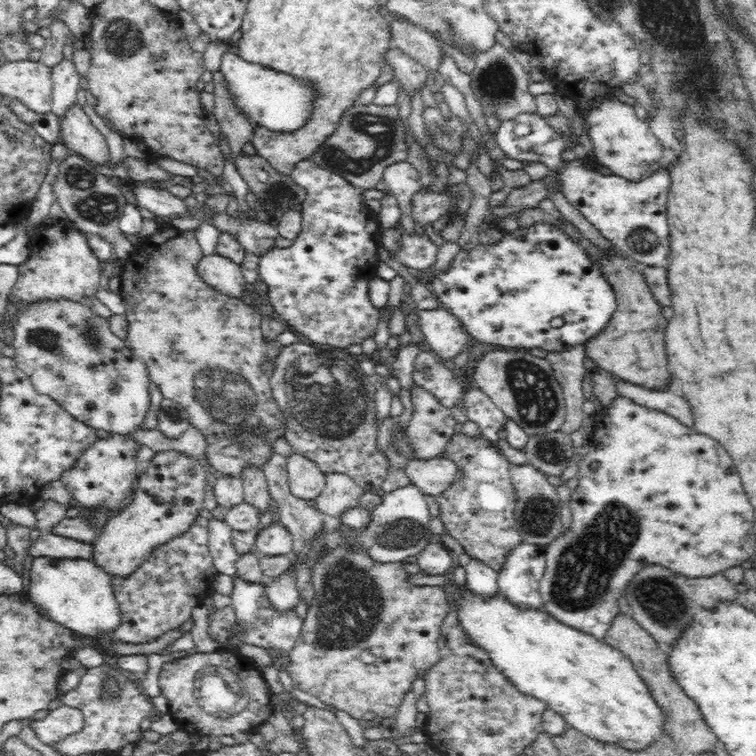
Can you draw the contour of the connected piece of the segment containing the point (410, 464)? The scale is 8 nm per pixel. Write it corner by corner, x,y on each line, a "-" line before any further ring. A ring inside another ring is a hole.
446,457
428,458
420,460
414,458
406,462
404,473
424,494
432,496
442,495
457,474
456,463

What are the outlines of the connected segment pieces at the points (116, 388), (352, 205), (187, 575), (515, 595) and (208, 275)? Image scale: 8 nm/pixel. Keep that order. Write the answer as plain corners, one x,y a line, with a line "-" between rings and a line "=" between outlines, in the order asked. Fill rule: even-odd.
37,301
18,314
13,325
13,346
17,367
28,375
40,394
48,395
76,420
92,428
110,433
128,434
136,431
149,411
149,372
146,363
132,354
124,341
112,334
108,320
94,315
91,303
69,301
=
312,159
301,160
292,169
292,179
304,188
306,195
302,206
302,232
290,247
272,247
259,260
259,278
266,282
268,298
276,314
288,322
298,334
314,345
328,344
346,350
350,344
360,344
368,334
372,336
378,323
378,312
368,298
368,280
376,276
378,266
379,220
362,202
361,190
344,181
330,170
318,167
=
199,517
186,534
154,549
146,562
128,578
112,578
111,586
121,610
121,624
111,633
105,633
106,638
110,641
144,644
160,638
168,630
177,629
184,620
190,620
192,608
203,602
202,598
206,598
205,593
217,575
209,552
209,534
209,522
=
522,542
510,550
497,573
500,594
516,606
540,609
539,583
545,572
544,547
=
218,253
204,255
195,267
204,282
224,296
244,298
251,290
241,271
241,265

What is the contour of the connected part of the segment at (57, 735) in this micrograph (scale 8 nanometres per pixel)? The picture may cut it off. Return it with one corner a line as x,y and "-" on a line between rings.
61,705
50,709
43,719
31,719
30,726
44,746
52,746
72,733
81,731
85,718
79,708

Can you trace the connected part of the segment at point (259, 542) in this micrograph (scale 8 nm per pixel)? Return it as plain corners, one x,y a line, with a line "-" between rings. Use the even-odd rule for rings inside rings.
277,523
257,534
254,549
260,556
281,556
291,554
294,544
292,534

